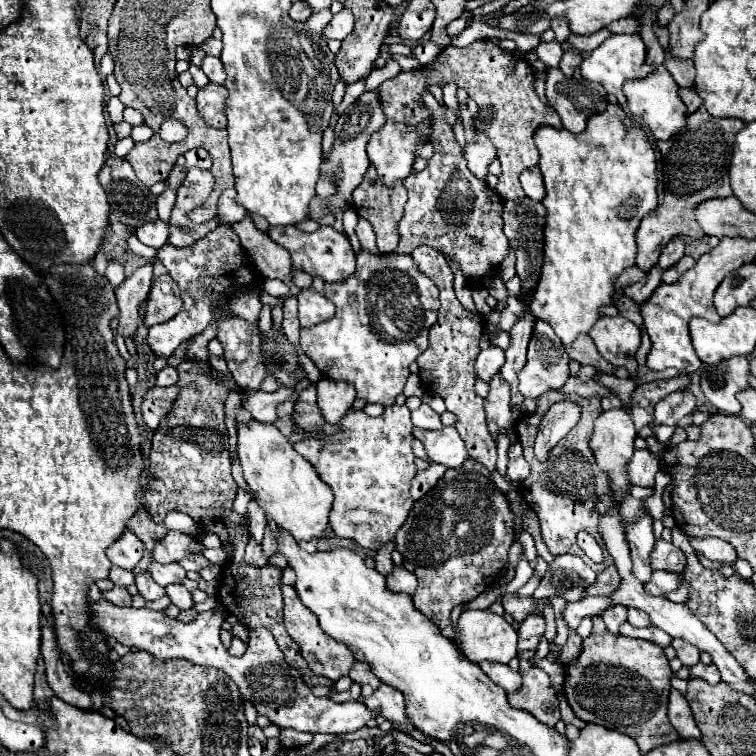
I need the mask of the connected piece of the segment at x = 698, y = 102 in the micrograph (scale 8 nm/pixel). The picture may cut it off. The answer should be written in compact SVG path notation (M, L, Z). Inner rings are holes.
M680 89L678 93L680 93L682 101L686 103L686 107L688 107L688 113L696 111L698 107L702 107L702 99L700 99L700 95L698 95L694 89Z

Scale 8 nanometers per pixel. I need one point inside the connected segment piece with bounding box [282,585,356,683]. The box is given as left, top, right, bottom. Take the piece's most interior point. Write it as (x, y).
(326, 657)

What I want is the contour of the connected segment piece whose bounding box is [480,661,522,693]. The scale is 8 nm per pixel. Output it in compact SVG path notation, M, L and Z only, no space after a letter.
M482 661L480 669L496 683L500 685L506 693L512 693L516 689L520 689L522 685L522 675L512 671L508 665L500 665L500 663L490 663L490 661Z

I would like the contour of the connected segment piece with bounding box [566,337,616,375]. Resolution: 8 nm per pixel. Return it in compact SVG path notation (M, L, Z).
M578 337L578 341L574 341L574 345L566 351L580 365L594 365L596 371L610 373L610 375L616 371L616 367L612 363L606 363L604 357L600 357L600 353L598 353L598 349L590 337Z

